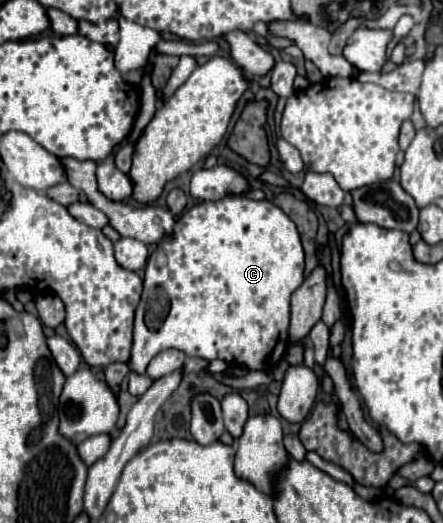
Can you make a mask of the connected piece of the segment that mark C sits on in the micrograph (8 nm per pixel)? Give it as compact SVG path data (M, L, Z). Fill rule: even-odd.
M223 197L219 201L201 201L189 207L175 221L173 235L163 239L147 259L143 295L135 311L129 369L145 373L147 363L157 353L165 349L179 349L185 351L187 357L201 357L207 361L223 359L227 365L271 373L287 351L289 299L303 283L303 269L303 247L297 227L271 201Z

